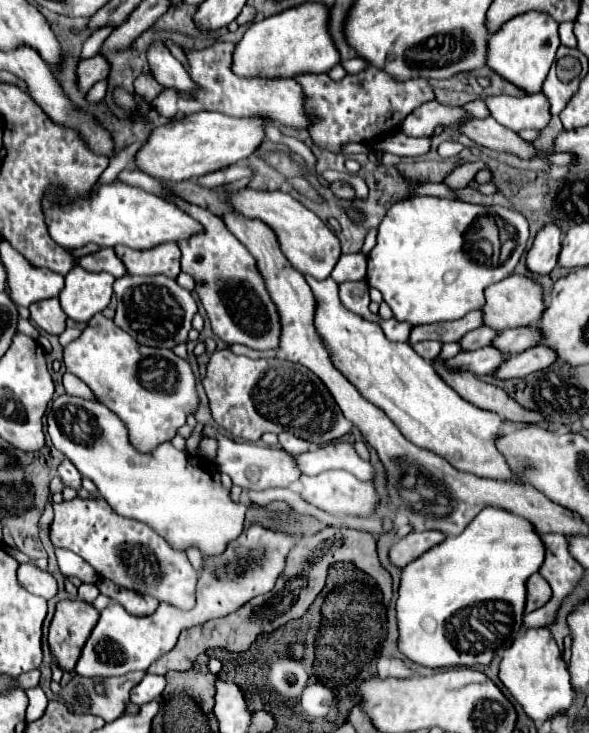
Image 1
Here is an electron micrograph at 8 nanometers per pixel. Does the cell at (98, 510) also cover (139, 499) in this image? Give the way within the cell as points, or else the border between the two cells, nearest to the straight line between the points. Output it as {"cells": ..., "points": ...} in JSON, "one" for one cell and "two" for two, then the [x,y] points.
{"cells":"two","points":[[97,494],[101,495],[103,500],[119,516],[144,522],[149,528],[160,534],[161,538],[164,538],[175,550],[186,552]]}

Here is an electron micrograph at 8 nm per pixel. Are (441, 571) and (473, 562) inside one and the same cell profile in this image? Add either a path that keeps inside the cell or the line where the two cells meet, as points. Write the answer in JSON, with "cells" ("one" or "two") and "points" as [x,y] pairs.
{"cells":"one","points":[[457,571]]}

